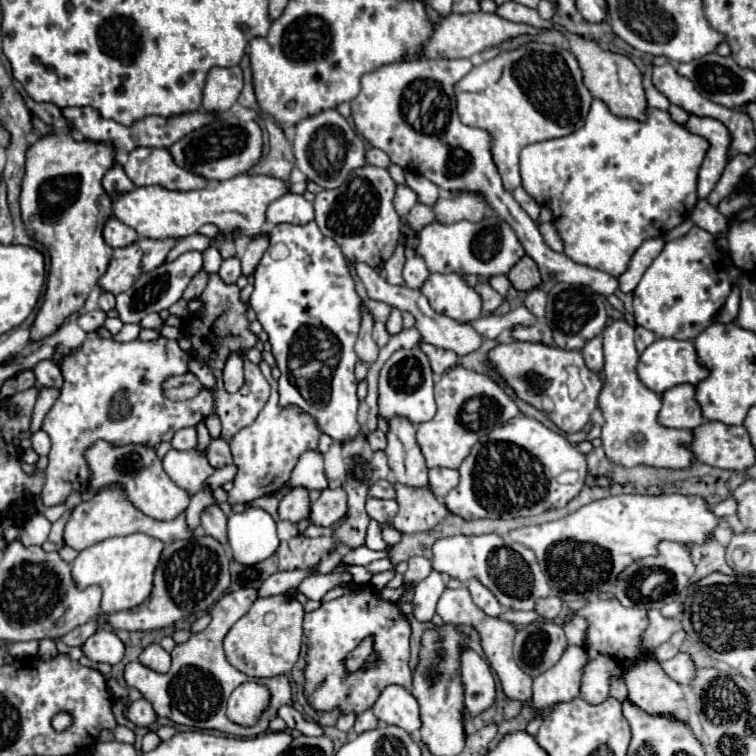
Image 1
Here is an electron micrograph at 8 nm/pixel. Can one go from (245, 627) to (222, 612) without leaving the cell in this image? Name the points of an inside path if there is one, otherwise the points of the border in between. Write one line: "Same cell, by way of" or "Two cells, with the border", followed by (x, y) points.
Two cells, with the border (231, 664), (227, 661), (227, 656), (223, 649), (223, 639), (227, 631), (249, 611), (251, 605), (260, 596)

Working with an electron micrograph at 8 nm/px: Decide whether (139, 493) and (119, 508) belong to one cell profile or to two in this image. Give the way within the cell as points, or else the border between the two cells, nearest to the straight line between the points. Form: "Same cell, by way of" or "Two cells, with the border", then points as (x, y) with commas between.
Two cells, with the border (118, 489), (125, 494), (126, 500), (129, 500), (130, 504), (133, 504), (145, 515), (159, 521), (168, 521)

